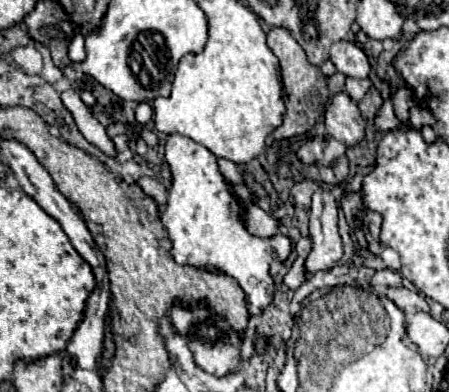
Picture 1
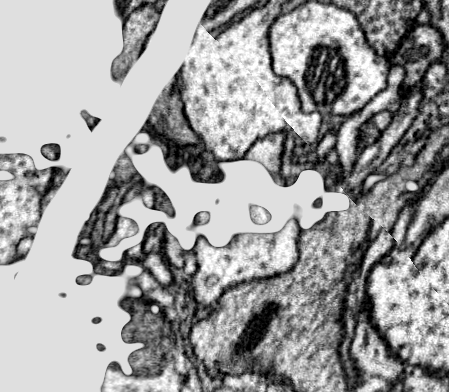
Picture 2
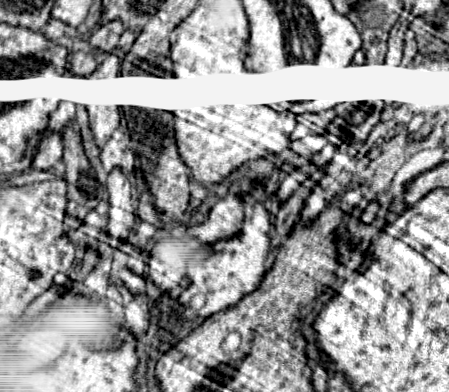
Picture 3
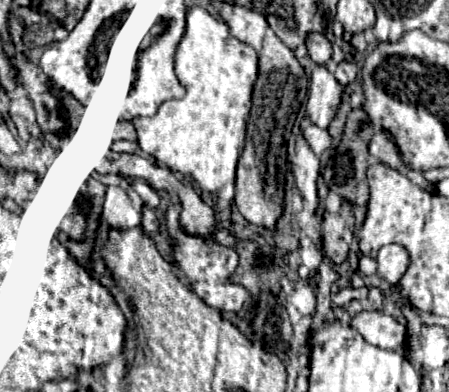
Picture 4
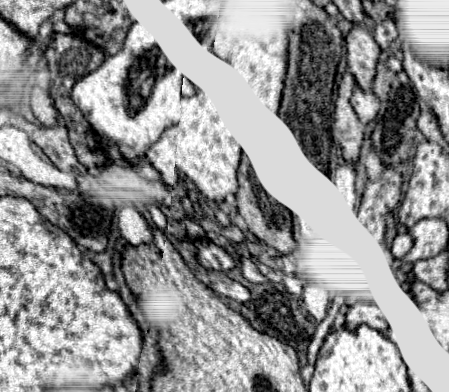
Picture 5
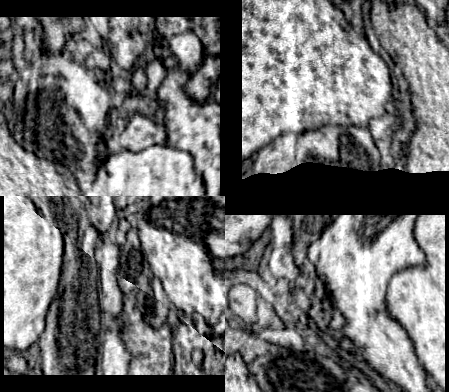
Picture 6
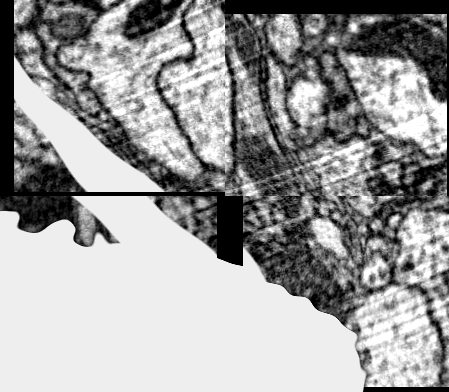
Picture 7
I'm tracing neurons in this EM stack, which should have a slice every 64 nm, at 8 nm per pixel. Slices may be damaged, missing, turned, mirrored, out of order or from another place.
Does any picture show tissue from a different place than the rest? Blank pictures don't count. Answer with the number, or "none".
none

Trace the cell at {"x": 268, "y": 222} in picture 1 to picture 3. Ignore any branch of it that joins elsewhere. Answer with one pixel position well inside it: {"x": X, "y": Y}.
{"x": 226, "y": 218}

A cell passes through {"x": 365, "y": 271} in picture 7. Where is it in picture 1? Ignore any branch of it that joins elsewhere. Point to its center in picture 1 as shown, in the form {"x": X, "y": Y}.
{"x": 430, "y": 336}

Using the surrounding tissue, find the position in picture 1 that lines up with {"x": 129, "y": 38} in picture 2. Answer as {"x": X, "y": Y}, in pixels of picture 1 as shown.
{"x": 292, "y": 52}

